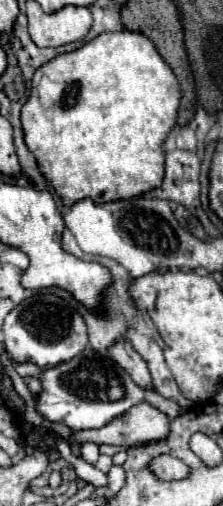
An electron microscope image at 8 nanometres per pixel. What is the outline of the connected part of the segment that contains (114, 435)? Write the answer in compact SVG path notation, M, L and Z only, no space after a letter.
M140 404L134 406L130 412L126 412L124 416L106 424L104 428L72 432L72 438L68 442L80 446L86 442L94 442L98 446L116 444L128 448L128 446L140 446L144 442L156 442L168 438L168 426L170 420L166 414L162 414L154 406Z

